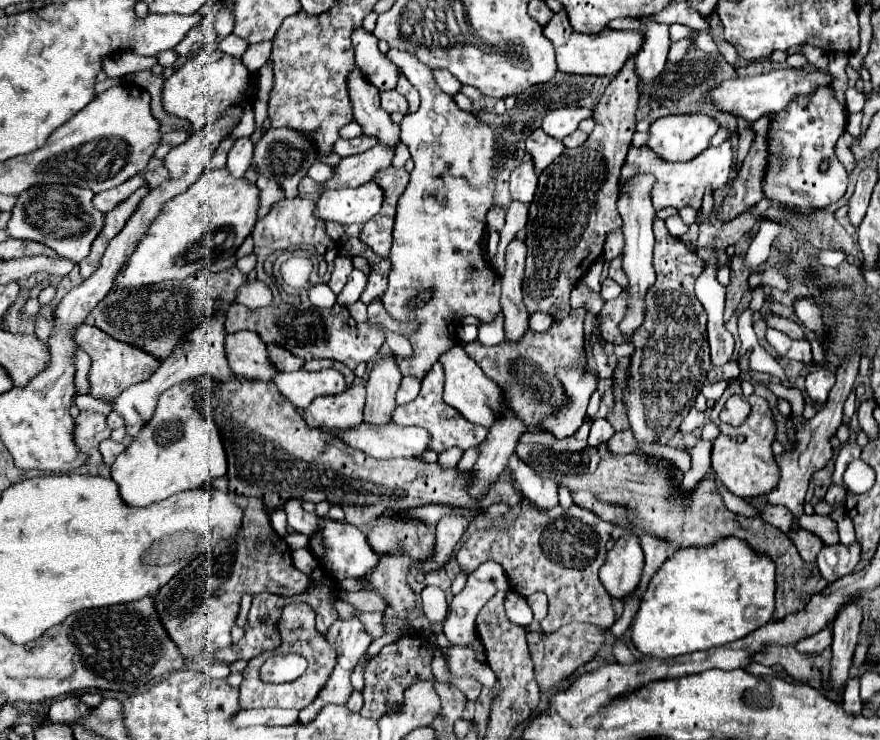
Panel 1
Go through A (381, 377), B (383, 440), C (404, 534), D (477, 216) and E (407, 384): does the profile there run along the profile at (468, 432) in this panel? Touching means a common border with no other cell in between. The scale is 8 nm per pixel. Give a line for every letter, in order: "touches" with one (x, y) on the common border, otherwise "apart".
A: touches (393, 412)
B: touches (417, 426)
C: apart
D: touches (430, 368)
E: touches (415, 397)

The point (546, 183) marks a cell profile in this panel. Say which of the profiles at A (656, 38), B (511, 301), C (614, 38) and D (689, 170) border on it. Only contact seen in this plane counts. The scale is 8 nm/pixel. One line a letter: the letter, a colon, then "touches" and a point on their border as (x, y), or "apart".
A: touches (635, 72)
B: touches (523, 279)
C: touches (622, 66)
D: touches (622, 165)

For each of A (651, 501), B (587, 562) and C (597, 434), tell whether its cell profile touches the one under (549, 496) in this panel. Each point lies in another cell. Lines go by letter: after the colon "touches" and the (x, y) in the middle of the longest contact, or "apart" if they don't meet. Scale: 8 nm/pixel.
A: touches (533, 470)
B: touches (534, 505)
C: apart

